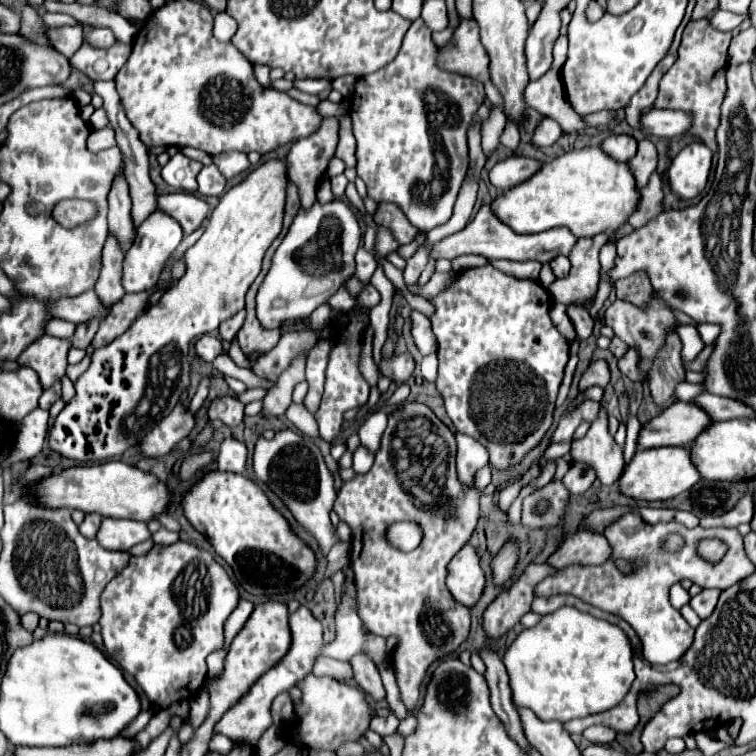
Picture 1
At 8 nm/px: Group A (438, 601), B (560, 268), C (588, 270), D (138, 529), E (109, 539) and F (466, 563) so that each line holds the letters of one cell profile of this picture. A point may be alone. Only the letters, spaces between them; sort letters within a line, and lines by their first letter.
A
B
C
D E
F

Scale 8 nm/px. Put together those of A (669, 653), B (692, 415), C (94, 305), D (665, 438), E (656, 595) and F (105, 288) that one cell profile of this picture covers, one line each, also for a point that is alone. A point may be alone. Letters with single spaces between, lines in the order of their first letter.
A E
B D
C
F

